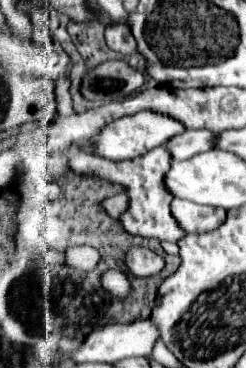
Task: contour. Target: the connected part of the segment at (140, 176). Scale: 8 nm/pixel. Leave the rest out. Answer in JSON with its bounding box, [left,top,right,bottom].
[66,146,186,242]

